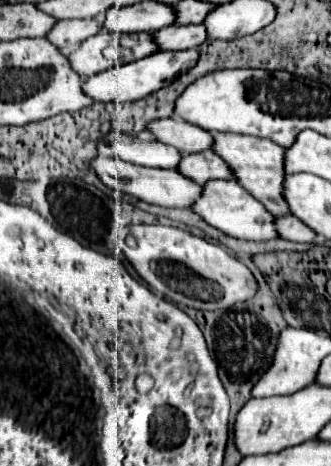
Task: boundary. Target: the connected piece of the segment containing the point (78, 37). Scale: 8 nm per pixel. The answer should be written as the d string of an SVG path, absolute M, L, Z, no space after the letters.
M69 19L57 21L53 29L45 35L49 43L53 43L63 55L77 49L81 41L101 31L101 23L97 19Z

